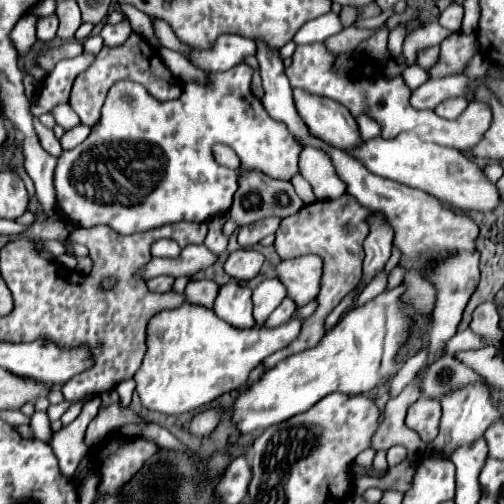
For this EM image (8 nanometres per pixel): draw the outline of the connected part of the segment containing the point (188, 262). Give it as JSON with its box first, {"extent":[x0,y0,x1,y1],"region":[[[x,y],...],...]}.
{"extent":[140,245,216,281],"region":[[[188,245],[182,249],[180,257],[176,257],[176,259],[152,259],[140,271],[140,275],[146,281],[152,277],[158,277],[158,275],[172,275],[172,277],[196,275],[198,271],[210,267],[214,261],[216,261],[216,257],[204,245]]]}

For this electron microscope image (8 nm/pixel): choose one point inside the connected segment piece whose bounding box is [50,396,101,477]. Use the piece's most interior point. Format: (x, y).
(68, 445)

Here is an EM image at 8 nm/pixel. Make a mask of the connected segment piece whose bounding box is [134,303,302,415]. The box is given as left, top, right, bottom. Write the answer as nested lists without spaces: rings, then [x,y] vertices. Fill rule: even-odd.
[[[184,303],[176,309],[166,309],[156,317],[152,317],[148,323],[148,351],[144,355],[140,369],[134,375],[136,393],[140,395],[142,405],[150,411],[158,411],[164,415],[182,415],[188,411],[196,411],[212,403],[220,395],[246,385],[250,371],[258,367],[264,357],[272,355],[274,351],[286,347],[292,339],[296,339],[300,333],[300,327],[302,327],[302,321],[294,317],[288,323],[274,329],[264,329],[264,327],[236,329],[224,323],[222,319],[218,319],[212,309],[206,309],[200,305]]]

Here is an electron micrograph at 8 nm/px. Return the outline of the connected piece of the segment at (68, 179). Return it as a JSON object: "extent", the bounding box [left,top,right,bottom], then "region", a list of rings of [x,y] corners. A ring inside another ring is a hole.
{"extent":[54,63,304,235],"region":[[[238,63],[236,67],[232,67],[230,71],[224,71],[224,73],[208,73],[208,83],[206,85],[200,85],[200,83],[184,83],[184,91],[180,95],[180,99],[174,99],[174,101],[166,101],[166,103],[160,103],[158,99],[154,99],[152,95],[148,95],[146,89],[140,87],[140,83],[132,83],[132,81],[120,81],[116,83],[114,87],[110,87],[108,95],[106,95],[106,101],[104,101],[104,107],[102,107],[102,117],[100,121],[92,127],[92,133],[88,135],[86,141],[82,141],[78,147],[70,149],[70,151],[62,151],[62,155],[58,157],[58,165],[56,165],[56,171],[54,171],[54,191],[56,191],[56,205],[58,209],[62,211],[62,217],[72,223],[72,225],[80,225],[80,227],[94,227],[94,225],[110,225],[114,231],[118,231],[120,235],[132,235],[132,233],[142,233],[142,231],[148,231],[148,229],[156,229],[156,227],[162,227],[162,225],[170,225],[170,223],[178,223],[178,221],[208,221],[210,217],[214,217],[216,213],[224,213],[230,209],[232,205],[232,197],[236,193],[236,187],[238,187],[238,177],[240,177],[240,171],[250,171],[250,169],[256,169],[256,171],[264,171],[264,175],[272,177],[272,179],[284,179],[284,181],[290,181],[294,175],[300,173],[298,169],[298,157],[300,157],[300,151],[304,149],[302,143],[284,127],[284,123],[280,121],[274,121],[266,111],[264,111],[264,105],[260,103],[260,99],[256,99],[250,91],[250,81],[252,81],[252,73],[254,69],[246,63]],[[214,143],[226,143],[230,145],[236,155],[240,157],[240,169],[226,169],[226,167],[220,167],[214,157],[212,157],[212,145]]]}

